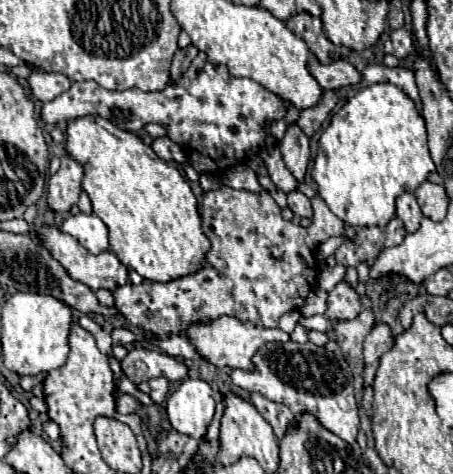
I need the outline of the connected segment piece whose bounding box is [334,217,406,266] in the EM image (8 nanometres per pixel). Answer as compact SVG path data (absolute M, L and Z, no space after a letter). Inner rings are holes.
M394 217L388 226L358 228L352 238L346 238L344 244L336 250L336 262L342 266L356 266L360 260L372 264L376 256L388 246L396 246L404 240L406 230L400 219Z

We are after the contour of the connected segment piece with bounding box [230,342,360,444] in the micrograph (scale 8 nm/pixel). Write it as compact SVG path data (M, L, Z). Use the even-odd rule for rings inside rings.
M268 342L264 344L252 358L252 370L232 370L232 384L248 390L260 392L268 400L286 404L292 412L312 412L324 428L334 432L346 442L354 442L360 426L358 404L354 398L352 372L346 360L340 354L328 352L326 348L318 348L312 342L296 344L296 342Z

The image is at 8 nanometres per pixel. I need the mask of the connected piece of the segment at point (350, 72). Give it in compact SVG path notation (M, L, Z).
M310 60L308 72L316 78L322 92L358 84L362 78L362 74L348 60L336 60L332 64L320 64L318 60Z

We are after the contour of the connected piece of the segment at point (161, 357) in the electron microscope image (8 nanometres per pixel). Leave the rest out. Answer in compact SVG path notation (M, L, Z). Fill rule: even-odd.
M142 346L132 348L126 354L126 358L120 362L120 366L122 366L122 372L126 374L126 378L134 384L148 382L148 380L160 378L160 376L168 378L170 382L176 382L188 374L186 366L176 362L172 356L158 352L158 350L142 348Z

